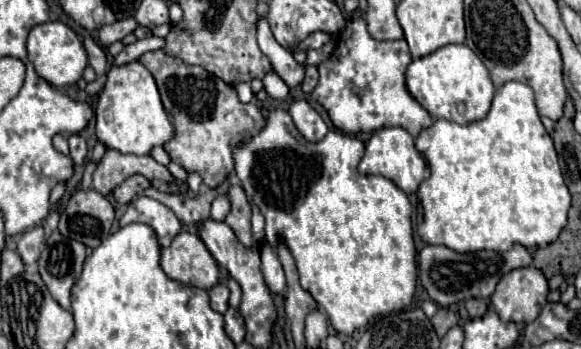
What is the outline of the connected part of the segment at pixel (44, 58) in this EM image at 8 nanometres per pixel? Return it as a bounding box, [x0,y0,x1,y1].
[26,21,88,87]

